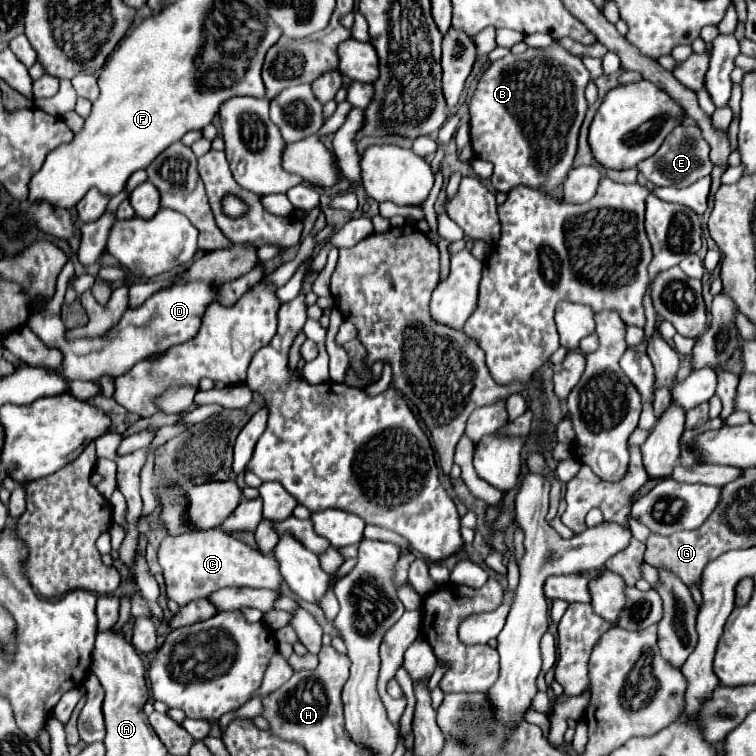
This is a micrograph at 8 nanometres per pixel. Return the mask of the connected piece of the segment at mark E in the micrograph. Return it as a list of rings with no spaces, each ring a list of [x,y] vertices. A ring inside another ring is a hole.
[[[678,125],[652,157],[638,163],[638,171],[658,187],[688,187],[698,179],[710,175],[712,171],[712,161],[708,157],[708,143],[704,141],[696,125],[690,127]]]

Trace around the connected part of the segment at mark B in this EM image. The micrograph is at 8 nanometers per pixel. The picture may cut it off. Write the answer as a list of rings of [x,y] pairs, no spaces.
[[[552,43],[546,49],[526,49],[522,55],[510,53],[490,63],[470,101],[470,141],[472,149],[476,147],[474,155],[494,165],[490,181],[496,191],[514,189],[516,185],[554,191],[566,179],[578,151],[578,133],[588,109],[584,99],[588,81],[590,73],[582,59],[570,55],[558,43]]]

